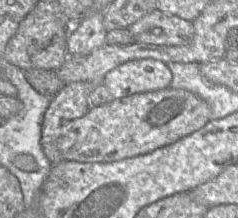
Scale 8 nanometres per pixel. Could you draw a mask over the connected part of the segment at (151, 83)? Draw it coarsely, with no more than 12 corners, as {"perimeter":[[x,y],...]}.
{"perimeter":[[155,59],[125,62],[104,84],[114,99],[162,90],[172,73]]}

